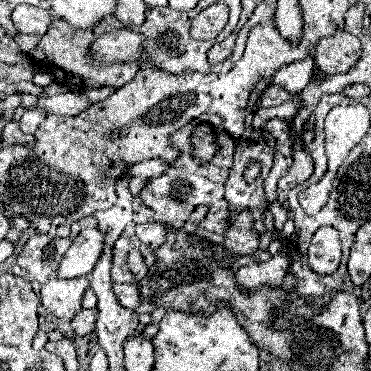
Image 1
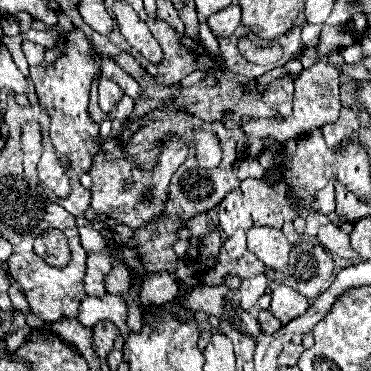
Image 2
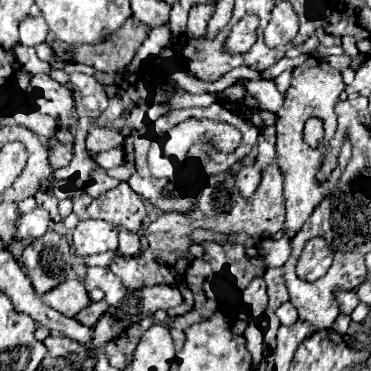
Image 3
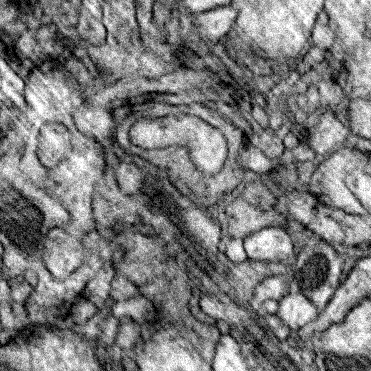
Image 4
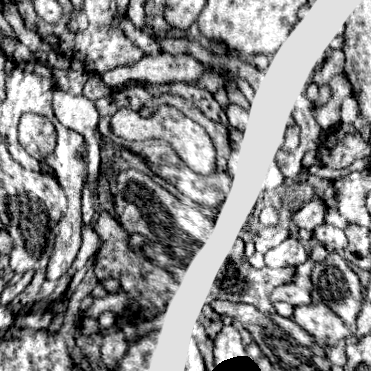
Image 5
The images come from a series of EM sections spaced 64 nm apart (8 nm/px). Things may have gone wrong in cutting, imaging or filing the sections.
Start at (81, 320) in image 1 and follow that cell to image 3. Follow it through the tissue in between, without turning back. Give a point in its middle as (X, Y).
(89, 317)

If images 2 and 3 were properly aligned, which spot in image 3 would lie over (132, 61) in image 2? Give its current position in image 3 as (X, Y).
(244, 63)

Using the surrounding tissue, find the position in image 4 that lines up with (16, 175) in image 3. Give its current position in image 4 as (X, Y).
(353, 193)

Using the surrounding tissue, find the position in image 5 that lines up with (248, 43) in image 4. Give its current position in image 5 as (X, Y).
(220, 31)

